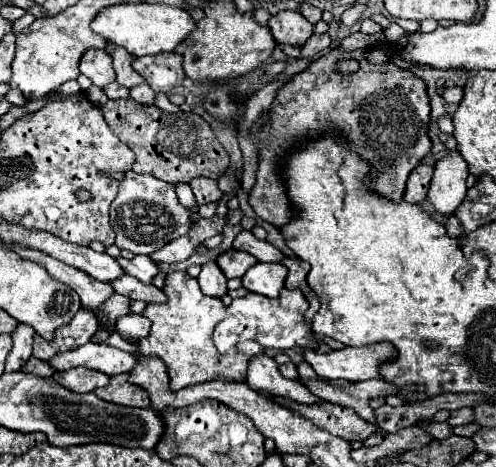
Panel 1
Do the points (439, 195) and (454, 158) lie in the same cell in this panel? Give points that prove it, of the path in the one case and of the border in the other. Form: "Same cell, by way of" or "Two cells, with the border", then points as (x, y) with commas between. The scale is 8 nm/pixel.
Same cell, by way of (445, 188)

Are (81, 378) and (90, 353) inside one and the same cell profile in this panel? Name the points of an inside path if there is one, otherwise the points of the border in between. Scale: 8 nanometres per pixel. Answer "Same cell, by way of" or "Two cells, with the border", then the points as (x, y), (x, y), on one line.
Two cells, with the border (57, 372), (75, 369), (78, 367), (87, 367), (88, 369), (101, 371), (102, 373), (109, 375), (111, 378)

